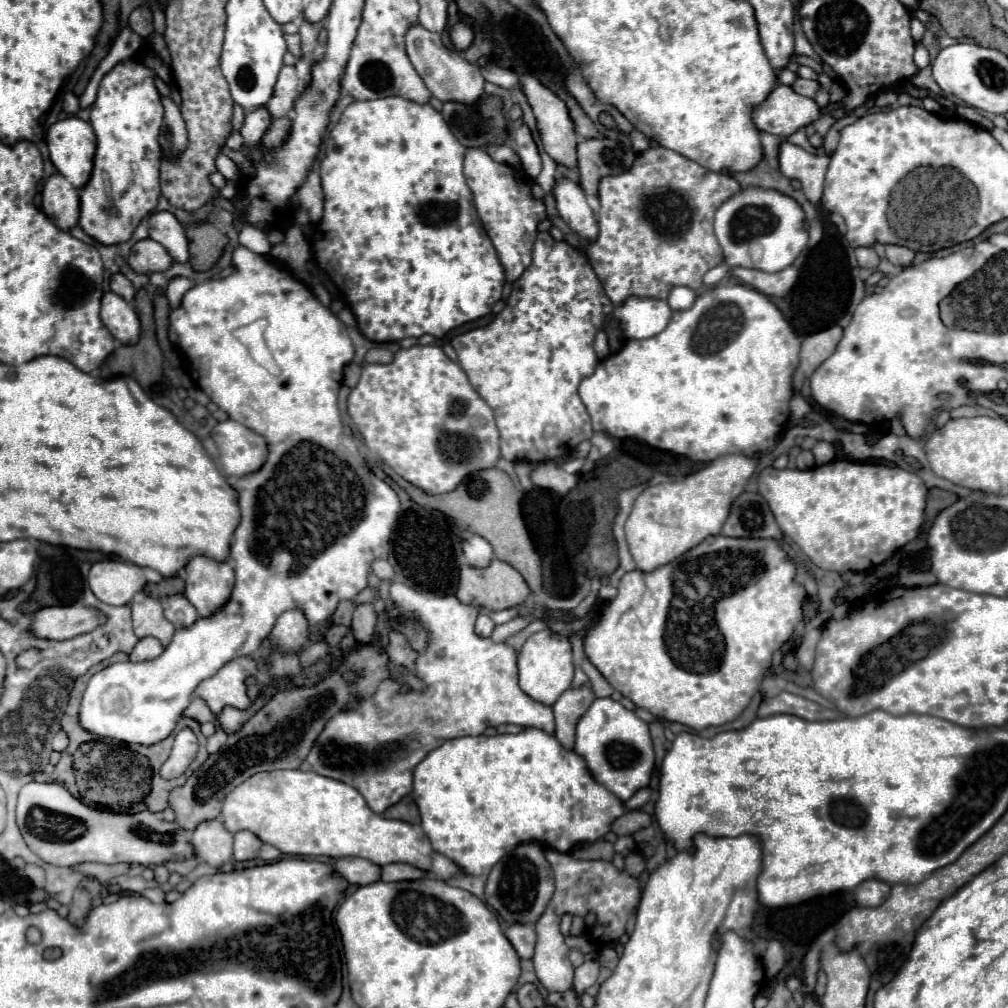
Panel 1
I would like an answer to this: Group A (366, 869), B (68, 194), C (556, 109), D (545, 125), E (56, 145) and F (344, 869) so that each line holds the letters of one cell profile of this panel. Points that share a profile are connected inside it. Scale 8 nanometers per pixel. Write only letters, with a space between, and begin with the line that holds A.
A F
B
C D
E

